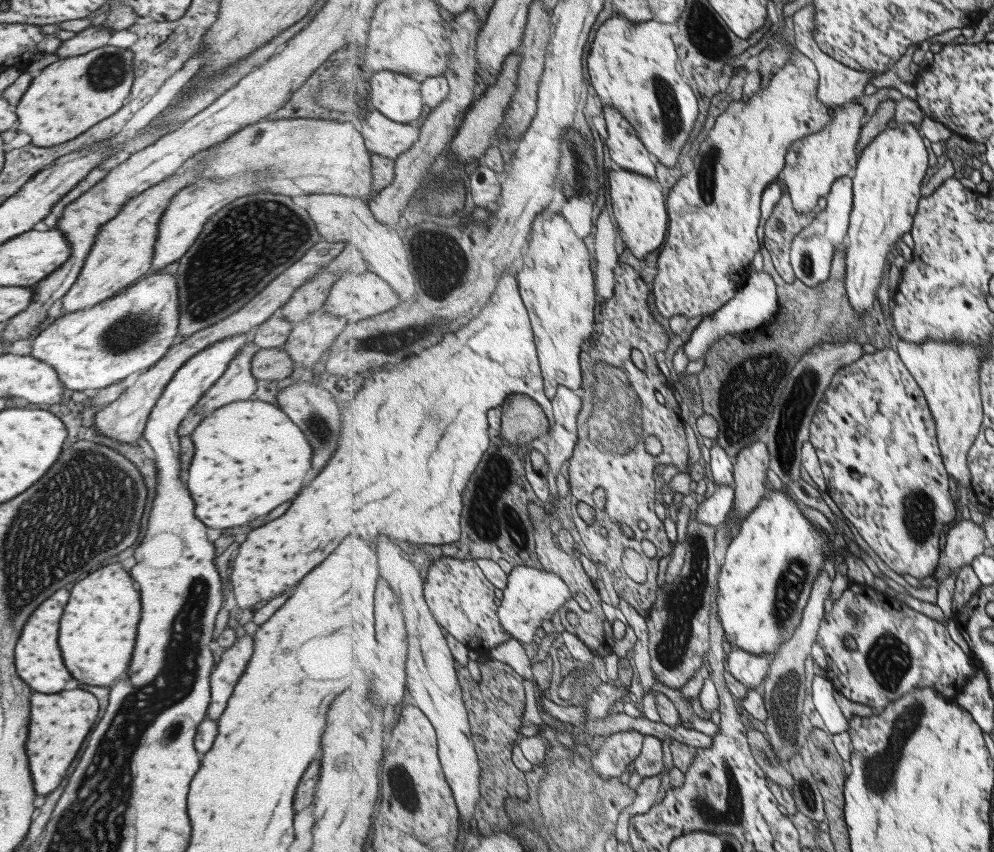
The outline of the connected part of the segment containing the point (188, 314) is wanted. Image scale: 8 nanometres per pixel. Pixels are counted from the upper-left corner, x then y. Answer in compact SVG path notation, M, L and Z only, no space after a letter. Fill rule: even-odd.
M279 194L240 196L216 210L204 222L195 242L183 254L174 273L178 290L178 334L184 338L209 327L251 300L268 282L299 260L309 246L321 240L307 211Z

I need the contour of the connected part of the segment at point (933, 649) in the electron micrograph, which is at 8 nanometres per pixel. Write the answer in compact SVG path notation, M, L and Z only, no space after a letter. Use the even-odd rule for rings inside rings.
M869 587L862 594L848 588L842 593L821 623L817 643L824 646L829 657L829 666L825 670L834 687L847 699L873 708L885 708L889 703L903 698L903 694L925 686L938 690L947 698L956 698L976 675L977 659L959 637L947 630L945 624ZM847 636L853 638L859 648L851 650L845 644Z

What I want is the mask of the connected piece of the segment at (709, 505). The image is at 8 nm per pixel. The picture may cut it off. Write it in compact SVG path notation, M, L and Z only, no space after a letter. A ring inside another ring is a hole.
M716 484L715 492L711 497L699 499L696 518L699 522L720 528L729 520L735 499L736 489L733 485Z

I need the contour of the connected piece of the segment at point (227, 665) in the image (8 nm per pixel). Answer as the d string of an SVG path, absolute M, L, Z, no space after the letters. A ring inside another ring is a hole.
M253 636L237 638L231 646L224 649L219 658L219 662L217 662L215 666L213 665L210 672L210 699L206 710L207 718L216 721L219 718L219 715L223 712L227 699L251 656L252 642Z

